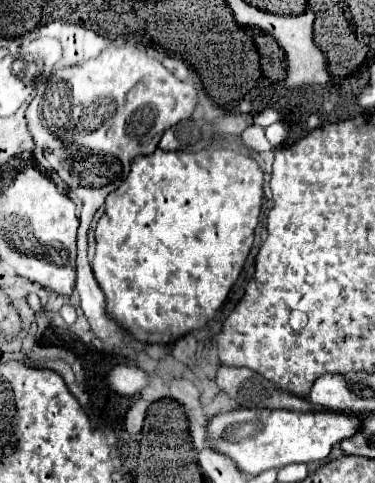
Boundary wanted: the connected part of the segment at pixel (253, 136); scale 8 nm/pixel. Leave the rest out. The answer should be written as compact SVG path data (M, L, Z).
M250 125L248 129L244 129L242 141L244 141L244 145L252 147L252 149L258 151L258 153L272 149L272 145L270 145L270 143L266 141L266 137L264 137L264 127L260 127L260 125Z

